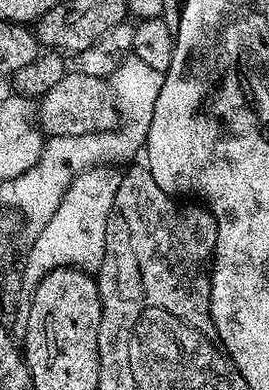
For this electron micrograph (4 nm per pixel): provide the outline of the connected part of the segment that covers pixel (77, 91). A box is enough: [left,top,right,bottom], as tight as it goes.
[37,72,119,138]

